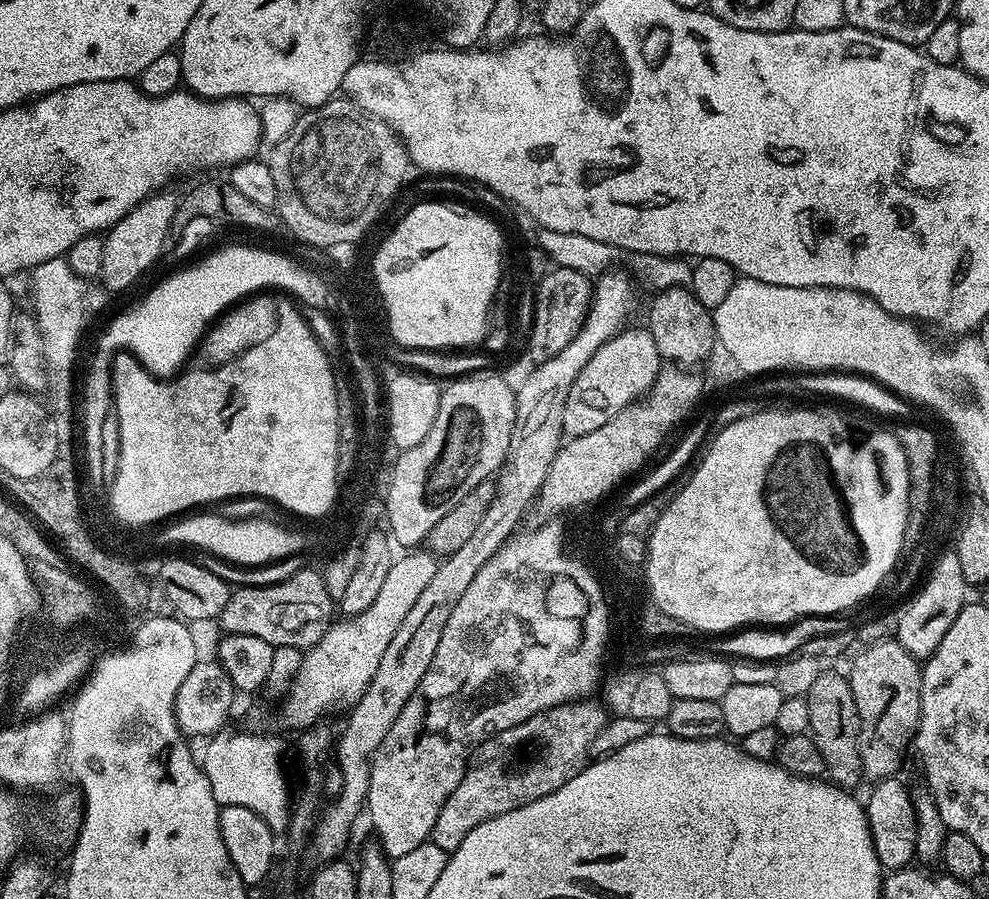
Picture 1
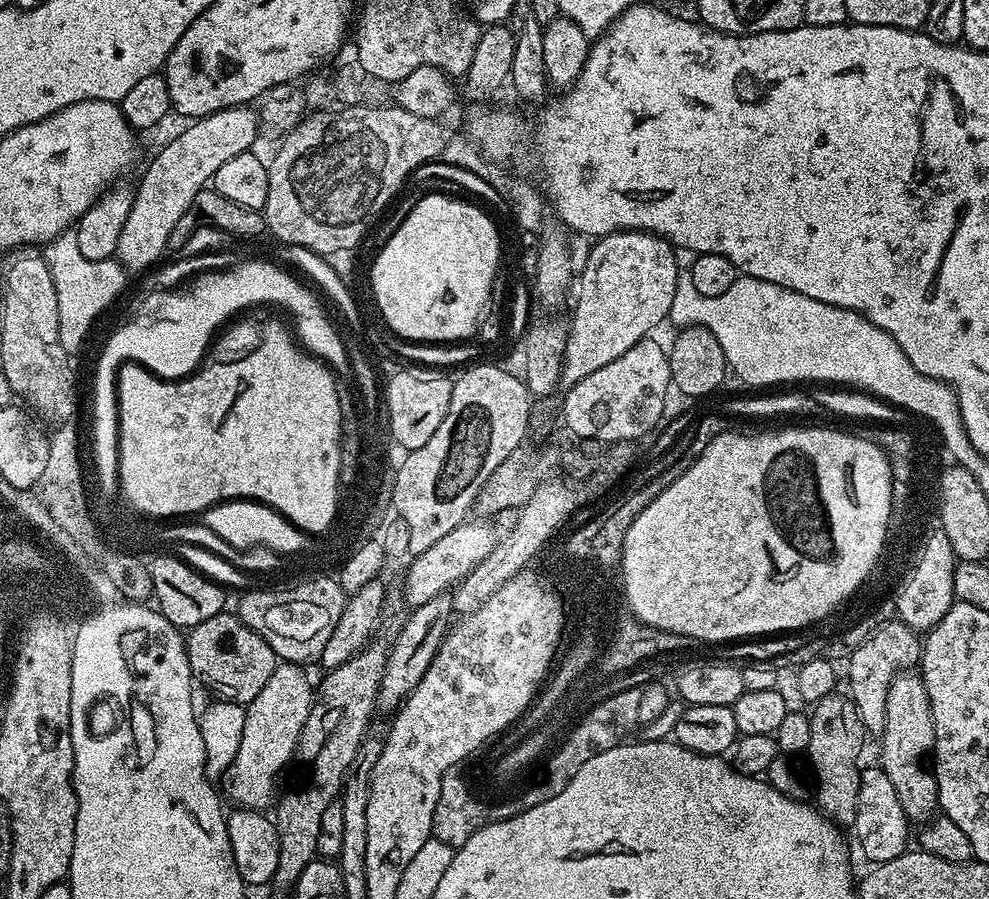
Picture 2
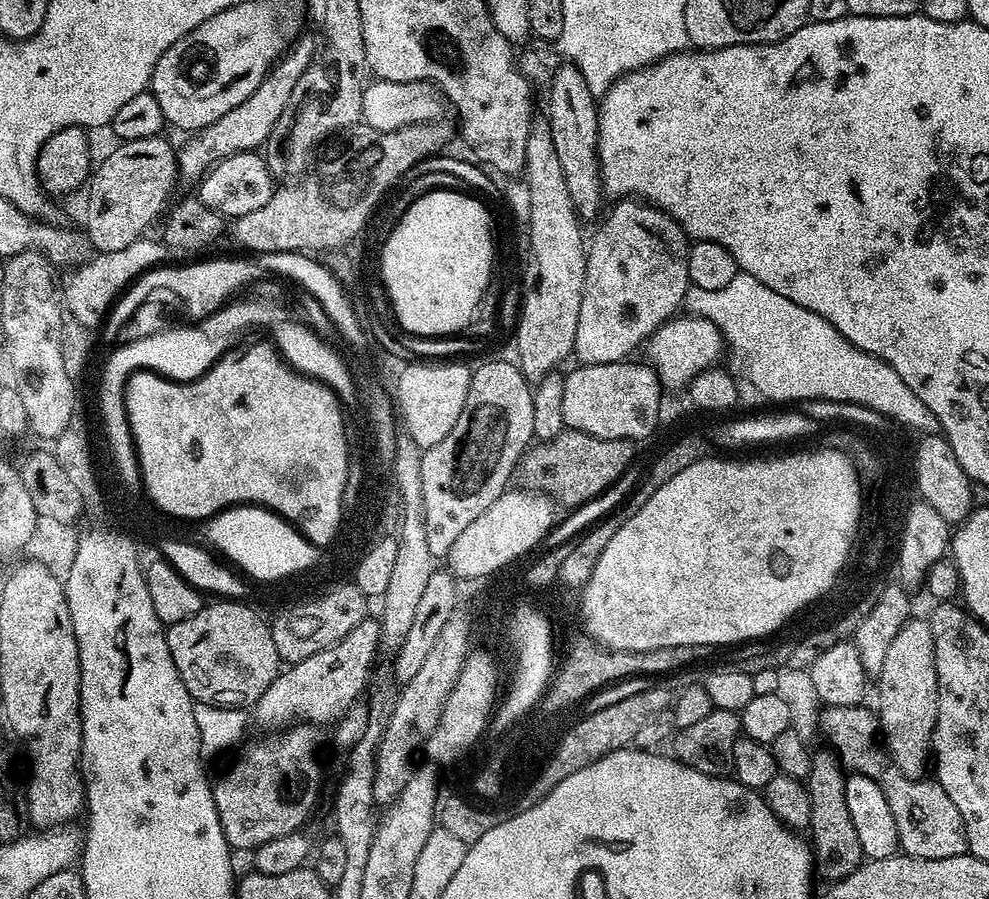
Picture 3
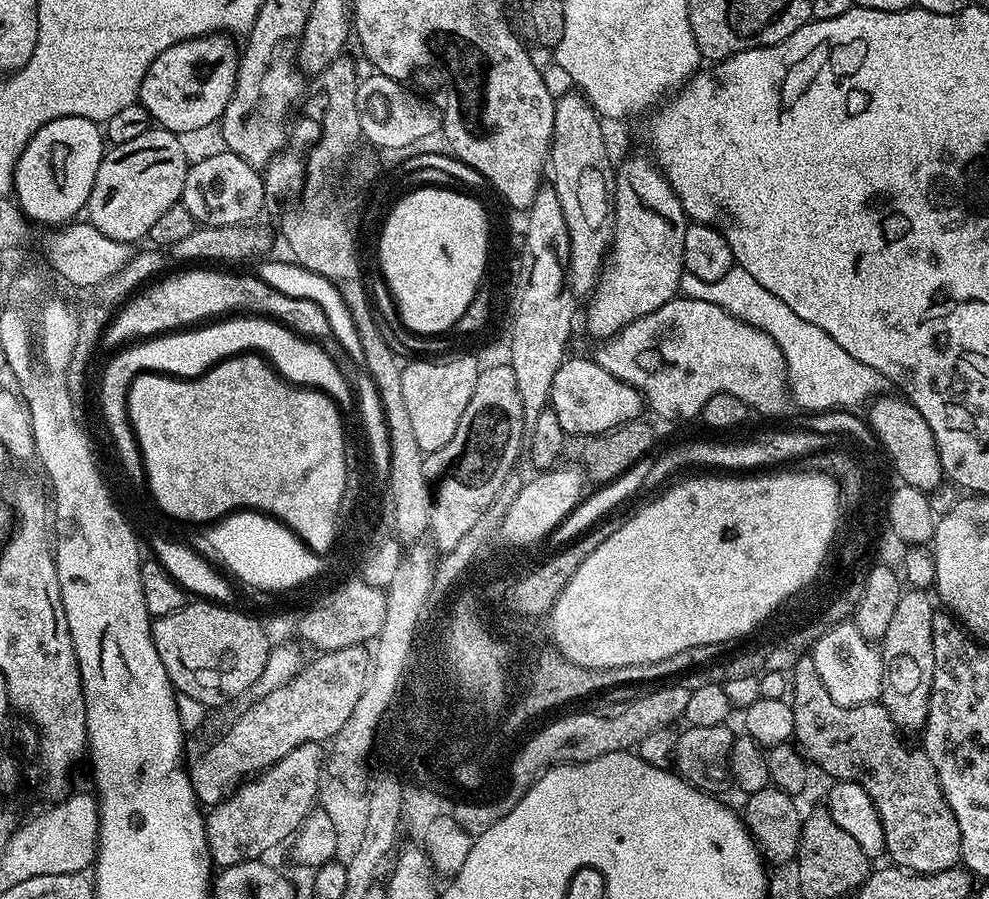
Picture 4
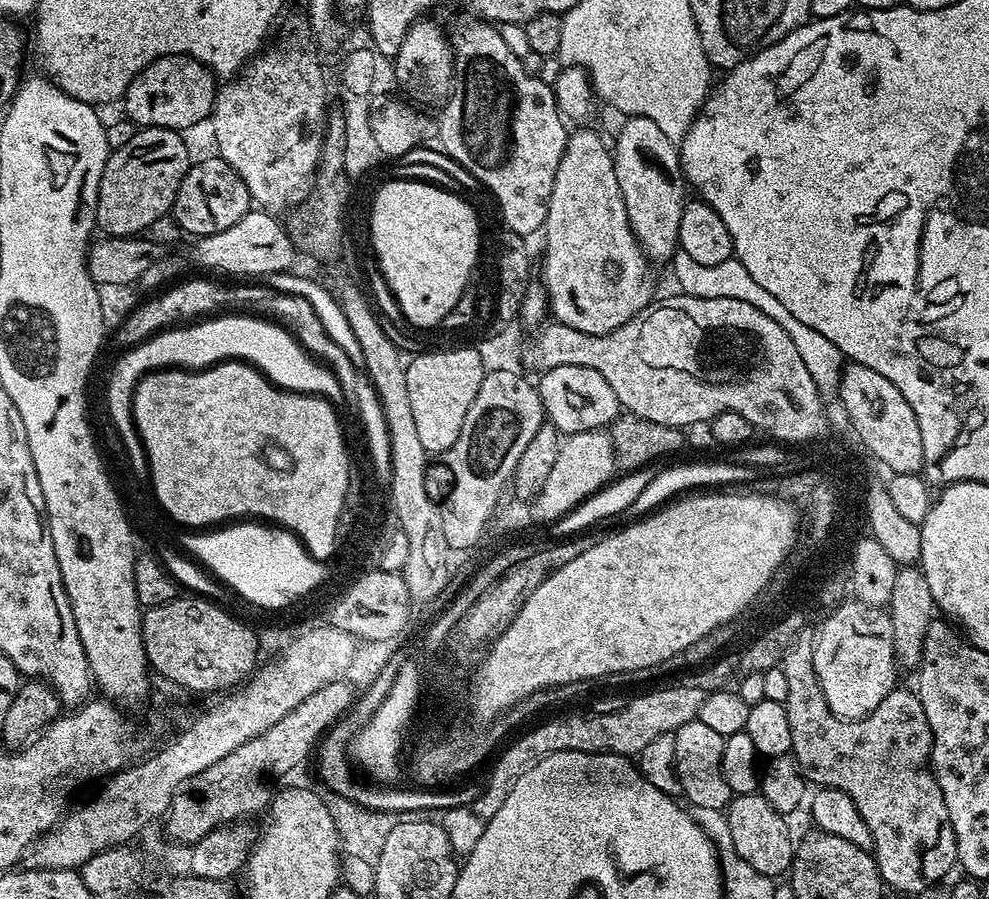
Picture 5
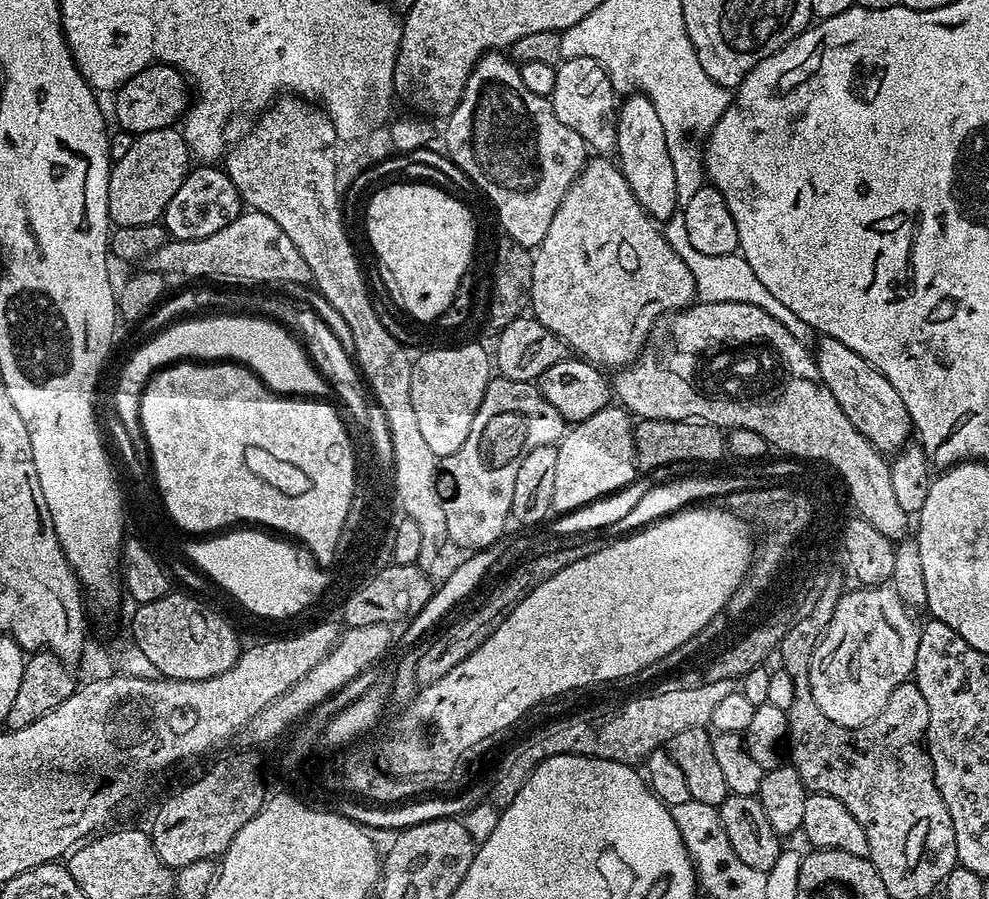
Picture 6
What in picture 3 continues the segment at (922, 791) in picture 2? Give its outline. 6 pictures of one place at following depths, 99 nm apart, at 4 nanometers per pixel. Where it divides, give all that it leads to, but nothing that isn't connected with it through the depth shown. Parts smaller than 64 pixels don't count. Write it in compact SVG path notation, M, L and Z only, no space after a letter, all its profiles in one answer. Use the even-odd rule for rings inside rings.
M910 618L898 630L894 642L886 650L886 659L878 673L880 708L878 719L882 744L891 763L902 774L913 778L925 775L924 763L929 763L932 735L938 722L938 670L934 662L934 634L927 619Z

